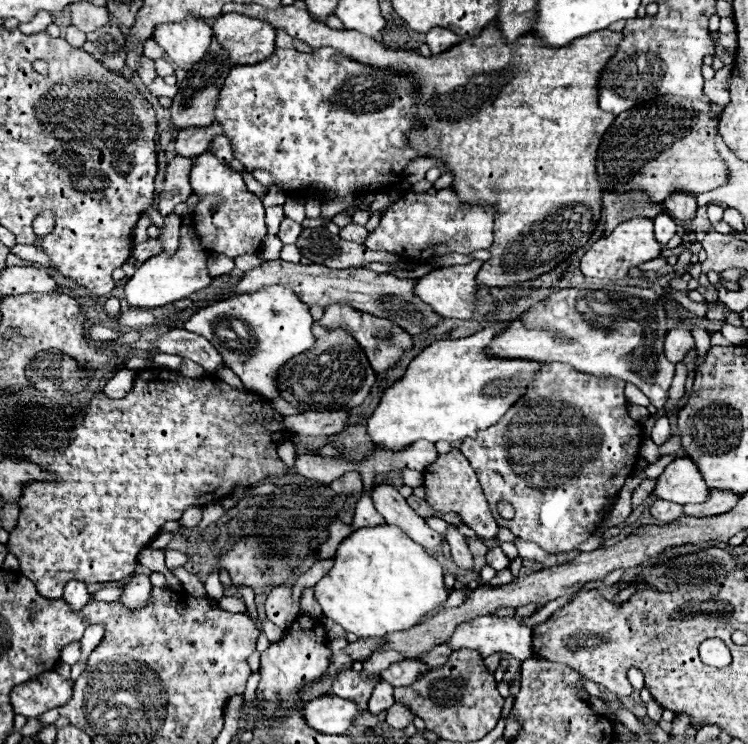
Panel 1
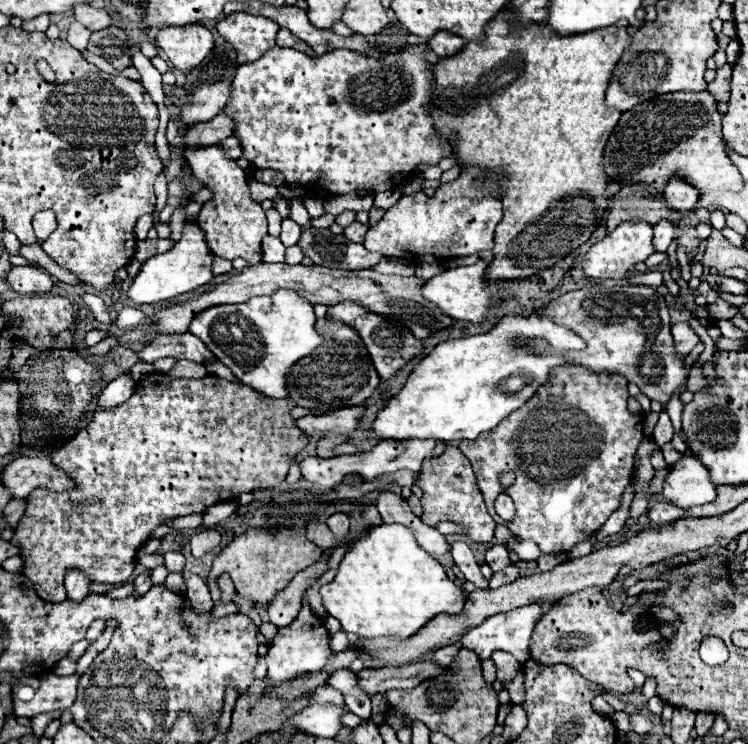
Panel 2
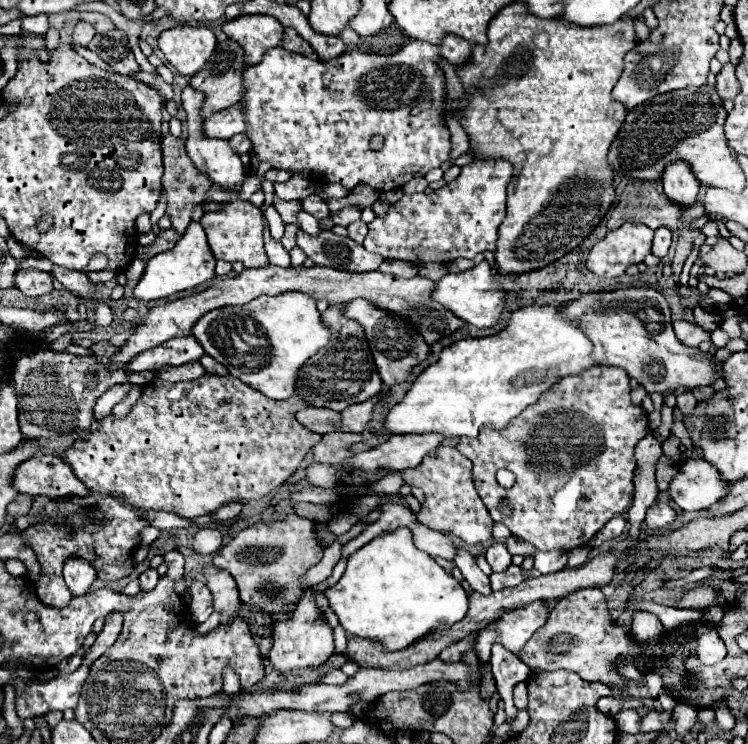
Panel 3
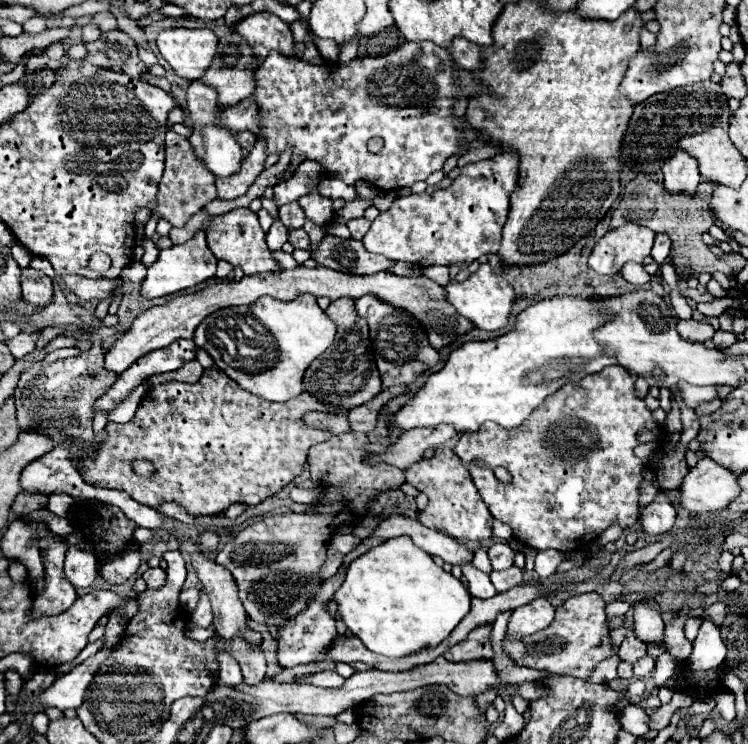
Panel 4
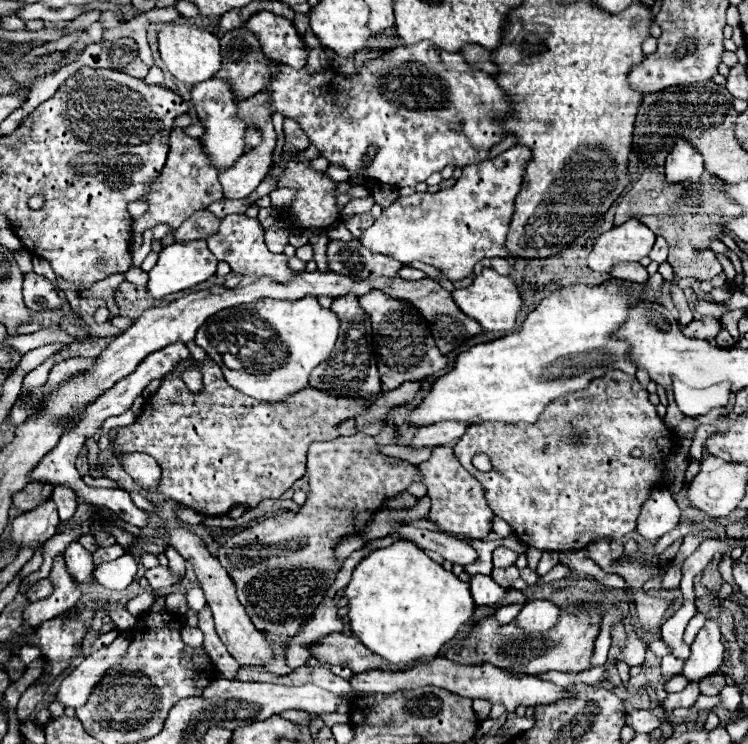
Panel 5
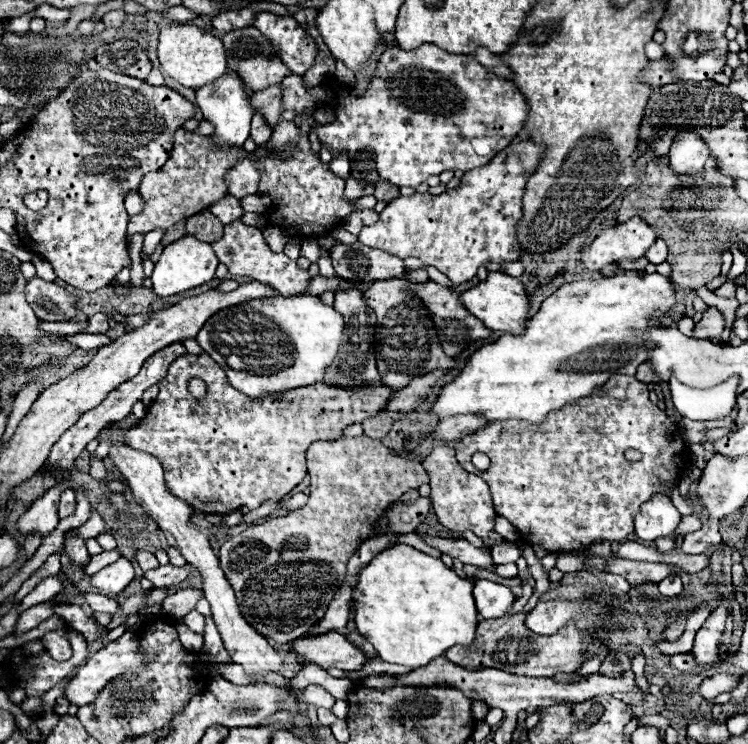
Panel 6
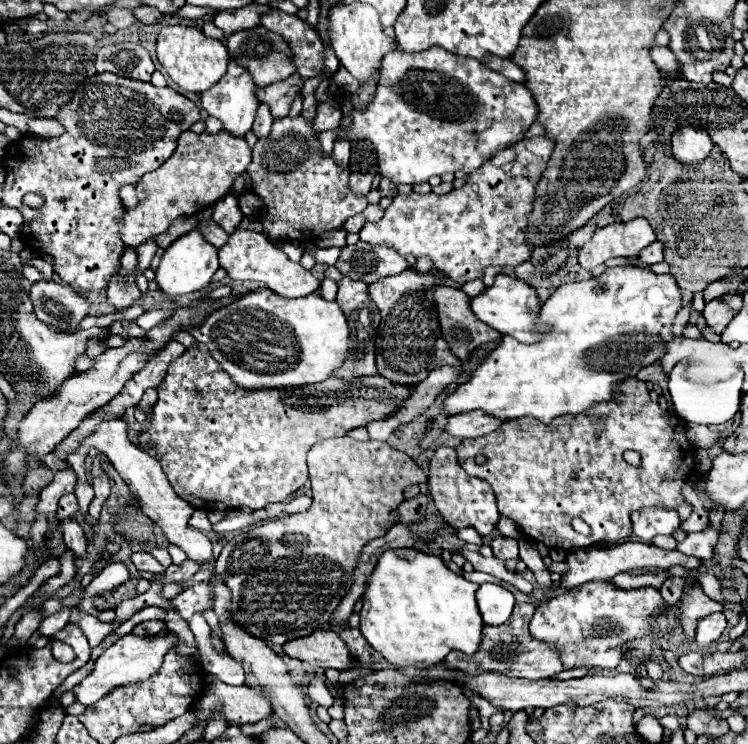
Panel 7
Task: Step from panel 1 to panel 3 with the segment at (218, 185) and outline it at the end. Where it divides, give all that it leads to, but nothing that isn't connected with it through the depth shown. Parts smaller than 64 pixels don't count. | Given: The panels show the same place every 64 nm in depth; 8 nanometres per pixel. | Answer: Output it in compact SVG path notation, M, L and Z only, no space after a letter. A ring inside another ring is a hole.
M192 86L182 90L182 106L188 114L188 140L186 140L186 150L188 156L192 158L192 162L196 164L196 168L204 174L208 174L212 178L214 184L222 184L224 188L238 188L244 182L244 164L238 156L236 150L230 148L228 140L222 138L204 138L204 130L202 130L202 122L204 118L200 118L200 106L204 106L206 96L198 90L194 90ZM232 196L228 204L222 206L218 212L206 212L200 218L200 224L206 230L210 250L218 260L226 262L242 262L244 268L256 268L256 266L268 266L268 256L264 250L264 224L260 208L254 208L250 202L240 202L238 196Z

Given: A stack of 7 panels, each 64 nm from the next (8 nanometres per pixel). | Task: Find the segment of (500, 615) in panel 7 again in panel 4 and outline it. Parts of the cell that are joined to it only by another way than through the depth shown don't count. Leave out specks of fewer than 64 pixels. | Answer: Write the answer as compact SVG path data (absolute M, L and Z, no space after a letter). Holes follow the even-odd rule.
M462 564L462 574L468 578L468 588L474 598L494 598L498 594L488 574L472 568L472 564Z

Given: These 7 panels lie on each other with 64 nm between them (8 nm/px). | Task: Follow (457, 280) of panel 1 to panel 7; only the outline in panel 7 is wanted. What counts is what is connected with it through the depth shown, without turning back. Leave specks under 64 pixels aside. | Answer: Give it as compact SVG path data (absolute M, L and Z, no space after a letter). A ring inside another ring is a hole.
M500 274L494 280L494 286L486 288L484 294L474 296L470 306L472 306L472 312L478 316L478 320L482 320L490 328L498 330L500 334L508 334L508 336L516 338L522 344L538 342L542 338L542 334L546 334L550 330L550 326L544 326L538 318L538 314L542 310L542 304L538 300L536 290L532 286L528 286L526 282L510 278L506 274Z

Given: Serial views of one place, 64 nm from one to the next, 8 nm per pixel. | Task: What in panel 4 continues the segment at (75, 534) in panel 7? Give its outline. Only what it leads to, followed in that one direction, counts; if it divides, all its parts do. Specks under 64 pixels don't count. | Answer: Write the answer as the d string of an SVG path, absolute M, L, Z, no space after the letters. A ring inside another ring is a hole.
M70 546L64 562L64 574L76 588L88 588L96 574L98 560L96 556L88 554L86 550L78 550L78 546Z

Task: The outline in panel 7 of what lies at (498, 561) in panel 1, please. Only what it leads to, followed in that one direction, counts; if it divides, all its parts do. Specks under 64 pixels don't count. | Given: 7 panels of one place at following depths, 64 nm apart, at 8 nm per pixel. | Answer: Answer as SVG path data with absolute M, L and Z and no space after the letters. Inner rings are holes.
M498 536L492 542L492 552L494 552L496 558L502 558L502 560L518 558L518 540L506 538L506 536Z

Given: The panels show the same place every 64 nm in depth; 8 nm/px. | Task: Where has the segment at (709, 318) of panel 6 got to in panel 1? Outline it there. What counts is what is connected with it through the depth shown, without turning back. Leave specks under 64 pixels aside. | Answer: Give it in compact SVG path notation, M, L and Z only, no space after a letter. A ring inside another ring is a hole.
M684 324L674 326L666 336L666 356L668 356L668 360L674 362L674 364L682 362L690 348L694 348L694 338L692 338L690 330Z

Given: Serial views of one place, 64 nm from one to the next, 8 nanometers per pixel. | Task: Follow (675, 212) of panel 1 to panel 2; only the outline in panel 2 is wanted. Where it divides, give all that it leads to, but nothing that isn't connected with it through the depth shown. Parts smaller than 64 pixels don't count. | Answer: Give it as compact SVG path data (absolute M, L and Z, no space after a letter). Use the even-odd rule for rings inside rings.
M674 174L672 180L668 180L668 186L664 188L664 200L666 200L666 206L678 210L678 212L692 212L692 208L696 206L698 202L698 196L700 192L684 182L684 178L680 178L680 174Z

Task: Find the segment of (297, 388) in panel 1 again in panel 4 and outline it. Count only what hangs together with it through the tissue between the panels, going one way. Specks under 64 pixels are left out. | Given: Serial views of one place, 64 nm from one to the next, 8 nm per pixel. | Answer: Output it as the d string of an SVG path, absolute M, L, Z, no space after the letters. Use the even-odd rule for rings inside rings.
M340 298L328 306L328 316L336 322L338 332L334 344L312 362L312 366L304 374L304 390L314 394L316 398L340 406L340 408L356 408L370 402L376 394L382 392L380 374L376 370L376 358L370 346L368 322L360 318L354 310L352 298Z

